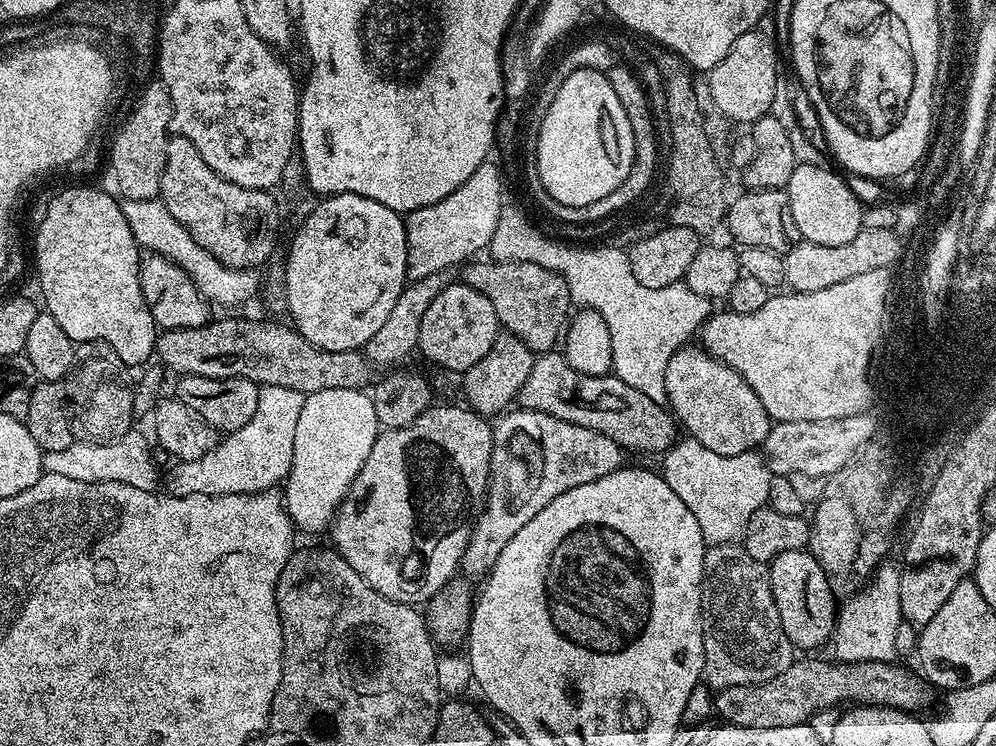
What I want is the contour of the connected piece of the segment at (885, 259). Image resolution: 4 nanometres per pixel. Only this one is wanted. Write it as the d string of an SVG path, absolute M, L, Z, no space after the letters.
M861 227L850 242L842 246L822 246L818 242L801 239L784 256L784 278L787 287L793 292L813 292L826 290L826 286L838 286L846 278L855 278L858 274L867 274L870 270L891 269L892 264L900 260L904 252L901 233L896 228L890 230L866 230Z

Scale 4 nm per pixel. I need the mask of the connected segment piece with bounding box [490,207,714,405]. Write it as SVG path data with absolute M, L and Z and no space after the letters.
M519 207L515 212L501 210L490 245L491 259L534 262L551 272L559 272L568 283L573 301L585 309L600 312L605 319L613 346L611 371L626 382L626 386L634 386L634 390L646 394L646 398L654 398L656 404L667 405L668 359L687 345L692 334L697 333L713 315L713 301L696 294L683 282L661 288L640 287L632 279L633 270L629 269L624 256L610 252L606 246L571 248L568 244L559 244L558 239L545 236L532 220L528 221L524 216Z

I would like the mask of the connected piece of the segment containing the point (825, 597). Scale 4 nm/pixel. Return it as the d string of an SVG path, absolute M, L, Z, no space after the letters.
M786 550L786 554L778 554L770 562L767 573L782 630L786 630L793 649L823 649L820 640L833 636L838 611L838 600L836 604L832 584L828 581L829 573L808 550Z

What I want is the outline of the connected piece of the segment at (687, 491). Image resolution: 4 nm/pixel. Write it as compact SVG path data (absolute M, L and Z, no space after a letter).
M691 438L681 439L663 453L664 468L662 475L664 481L686 502L690 514L702 529L702 538L705 545L734 544L744 539L746 522L754 510L765 507L770 494L772 473L764 465L763 455L759 451L735 454L727 457L714 454Z

